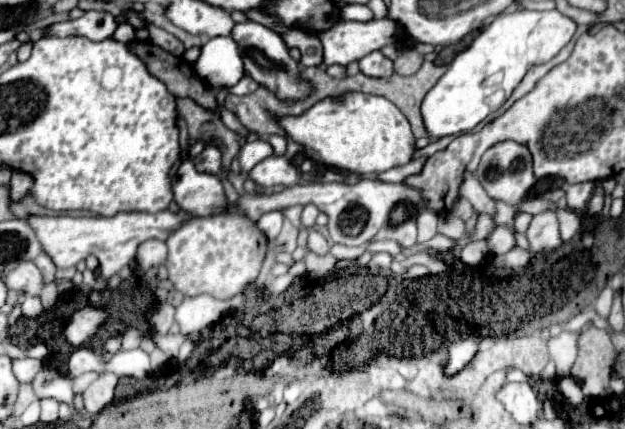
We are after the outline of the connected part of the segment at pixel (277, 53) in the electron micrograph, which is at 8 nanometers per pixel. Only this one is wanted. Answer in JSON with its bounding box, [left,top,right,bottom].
[231,21,315,103]

